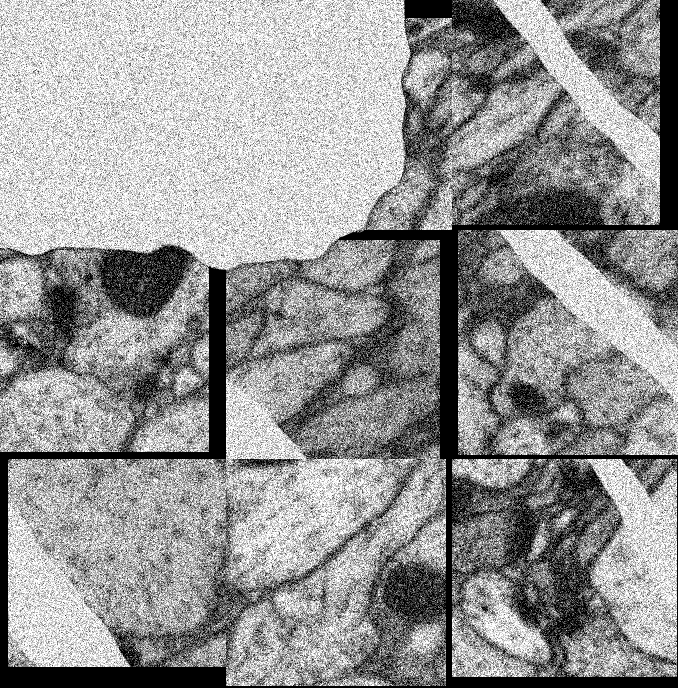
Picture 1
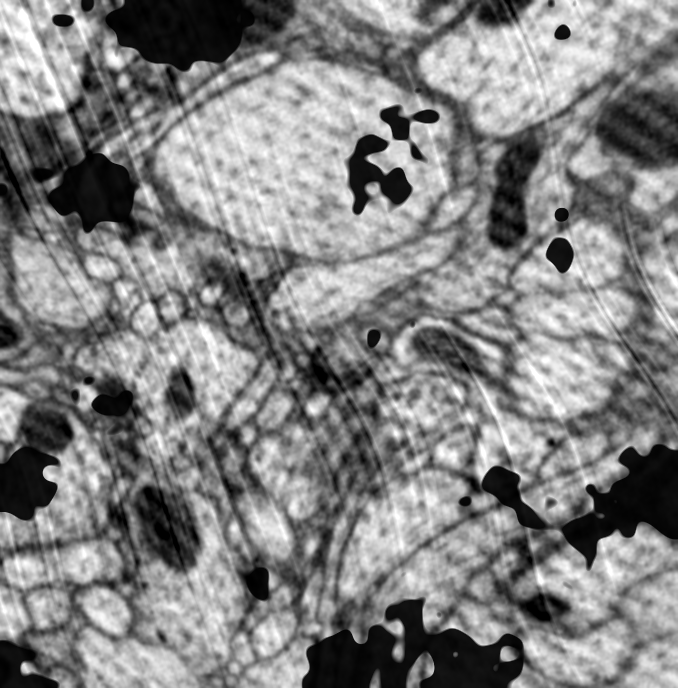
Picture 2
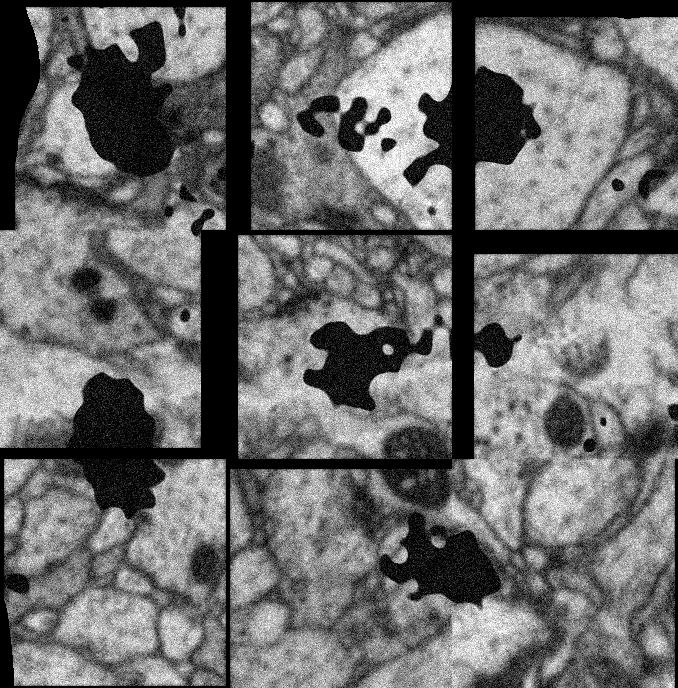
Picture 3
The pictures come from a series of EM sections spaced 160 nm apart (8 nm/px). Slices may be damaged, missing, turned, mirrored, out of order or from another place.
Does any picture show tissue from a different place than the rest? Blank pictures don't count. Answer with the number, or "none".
none

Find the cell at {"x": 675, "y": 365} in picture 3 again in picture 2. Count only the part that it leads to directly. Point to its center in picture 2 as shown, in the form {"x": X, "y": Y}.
{"x": 433, "y": 345}

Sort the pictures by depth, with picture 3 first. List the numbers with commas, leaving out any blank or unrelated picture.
3, 2, 1

